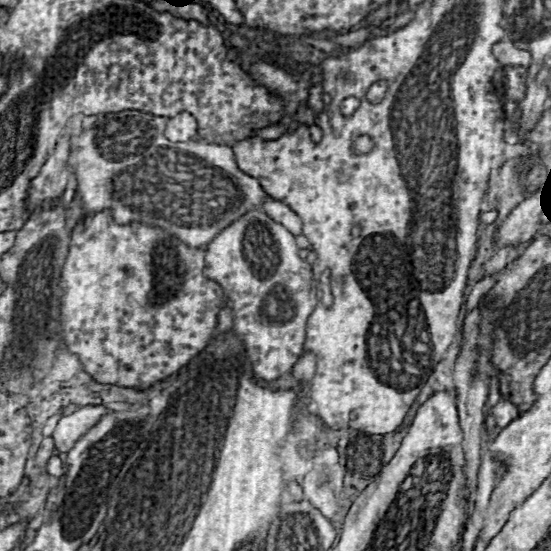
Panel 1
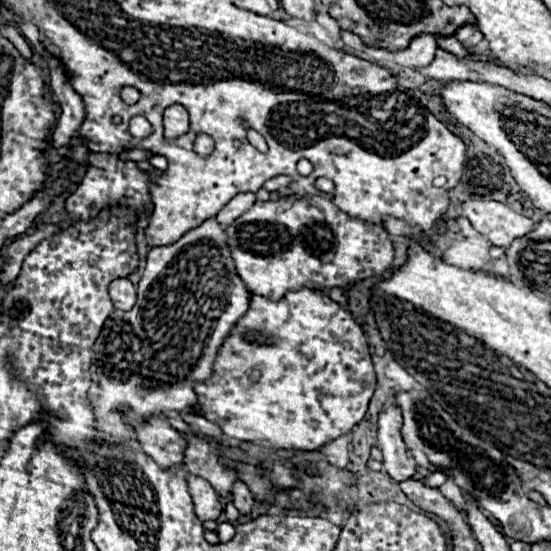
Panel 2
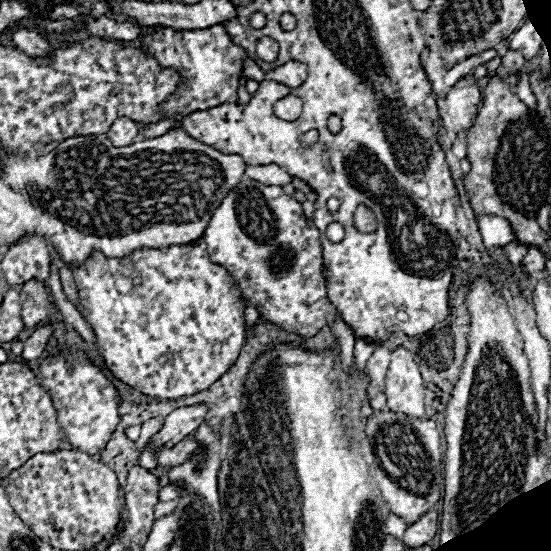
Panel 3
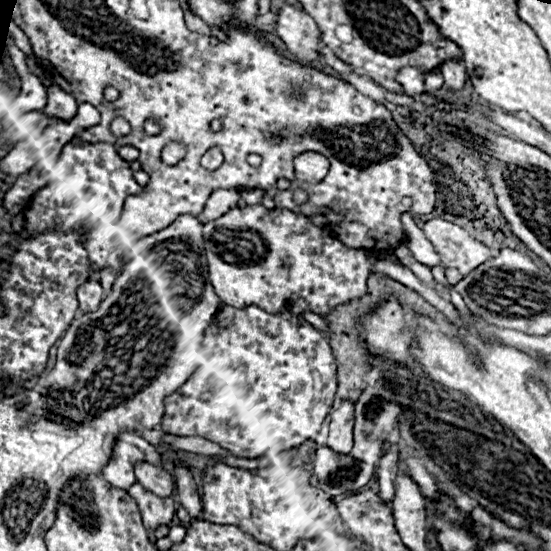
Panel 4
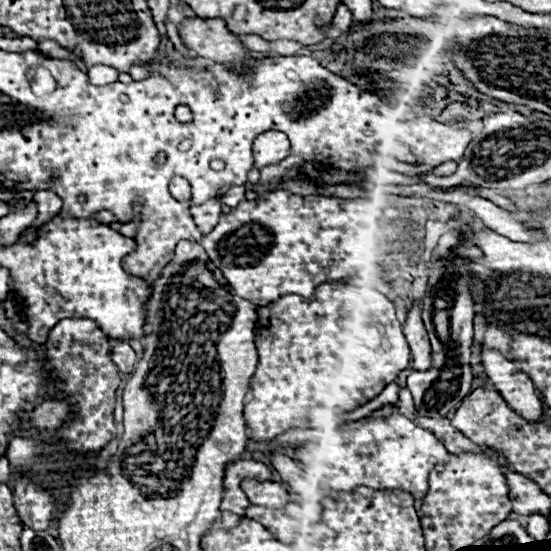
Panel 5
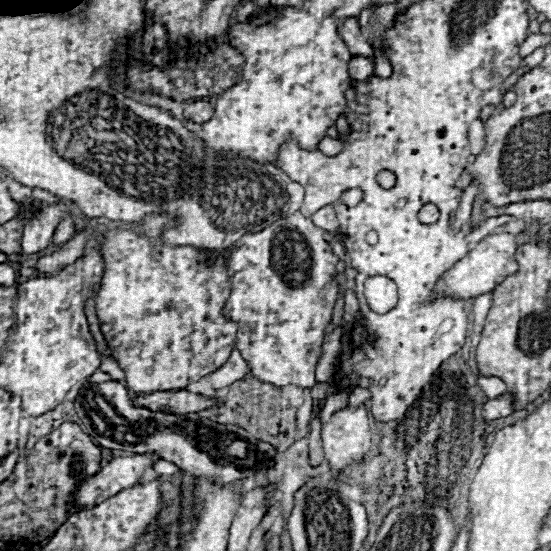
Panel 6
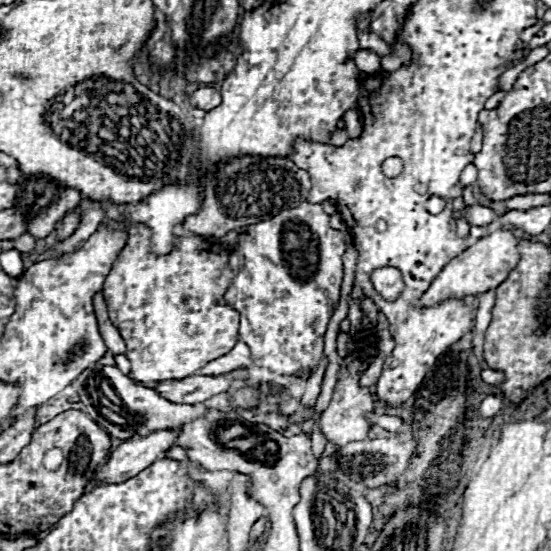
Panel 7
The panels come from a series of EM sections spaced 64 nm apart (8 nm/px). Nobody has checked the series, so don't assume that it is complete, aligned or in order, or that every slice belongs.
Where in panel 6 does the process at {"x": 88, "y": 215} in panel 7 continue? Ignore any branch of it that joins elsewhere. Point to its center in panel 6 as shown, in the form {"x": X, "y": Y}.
{"x": 74, "y": 250}

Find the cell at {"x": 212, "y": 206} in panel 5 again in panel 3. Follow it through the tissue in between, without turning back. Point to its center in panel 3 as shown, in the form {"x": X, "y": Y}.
{"x": 274, "y": 175}

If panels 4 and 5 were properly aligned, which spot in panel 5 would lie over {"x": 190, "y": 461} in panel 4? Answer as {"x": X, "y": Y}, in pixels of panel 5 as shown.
{"x": 289, "y": 459}

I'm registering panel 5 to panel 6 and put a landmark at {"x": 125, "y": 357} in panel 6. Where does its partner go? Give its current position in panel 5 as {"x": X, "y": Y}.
{"x": 380, "y": 375}

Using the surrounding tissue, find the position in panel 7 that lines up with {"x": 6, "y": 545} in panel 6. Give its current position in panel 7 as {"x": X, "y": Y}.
{"x": 8, "y": 530}

